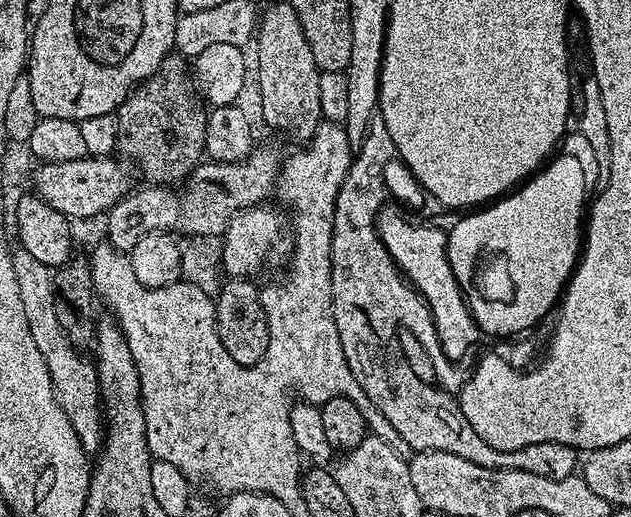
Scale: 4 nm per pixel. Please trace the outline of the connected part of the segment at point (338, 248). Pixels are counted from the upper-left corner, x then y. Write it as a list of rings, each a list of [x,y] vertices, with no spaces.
[[[373,116],[368,133],[355,150],[352,166],[338,191],[336,210],[334,211],[334,231],[332,232],[332,314],[334,327],[338,327],[338,339],[342,343],[342,351],[346,355],[346,363],[350,363],[350,371],[354,371],[354,379],[358,379],[358,387],[366,391],[366,395],[386,415],[393,425],[394,431],[406,439],[406,443],[416,453],[426,451],[446,451],[450,455],[458,455],[462,459],[470,459],[470,463],[478,463],[487,469],[517,469],[530,471],[530,475],[542,475],[545,479],[566,479],[573,476],[578,469],[578,453],[566,443],[534,443],[534,447],[522,447],[517,453],[503,453],[490,443],[479,437],[478,431],[466,423],[466,415],[462,415],[459,400],[452,397],[444,389],[423,381],[416,374],[414,366],[408,362],[404,349],[400,346],[400,329],[405,329],[428,353],[436,353],[440,348],[440,340],[436,334],[436,324],[428,303],[412,288],[399,267],[394,263],[390,251],[382,243],[376,230],[376,217],[380,208],[386,203],[386,190],[383,183],[383,167],[396,157],[394,139],[390,139],[390,131],[386,131],[386,123],[379,116]]]

